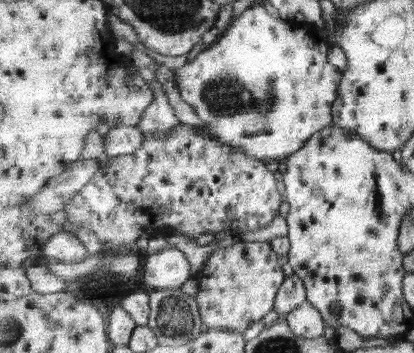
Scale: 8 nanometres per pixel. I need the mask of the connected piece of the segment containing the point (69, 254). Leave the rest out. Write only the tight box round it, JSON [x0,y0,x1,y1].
[43,231,88,263]

